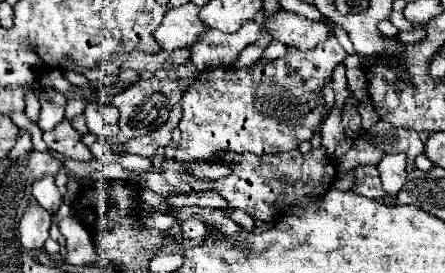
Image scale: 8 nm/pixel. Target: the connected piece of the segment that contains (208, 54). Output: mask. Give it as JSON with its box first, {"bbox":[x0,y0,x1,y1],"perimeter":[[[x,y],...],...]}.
{"bbox":[190,21,260,71],"perimeter":[[[248,21],[240,27],[240,31],[226,35],[216,29],[208,29],[198,43],[190,47],[190,61],[198,67],[198,71],[230,67],[240,57],[240,51],[252,45],[260,35],[260,27],[256,21]]]}

